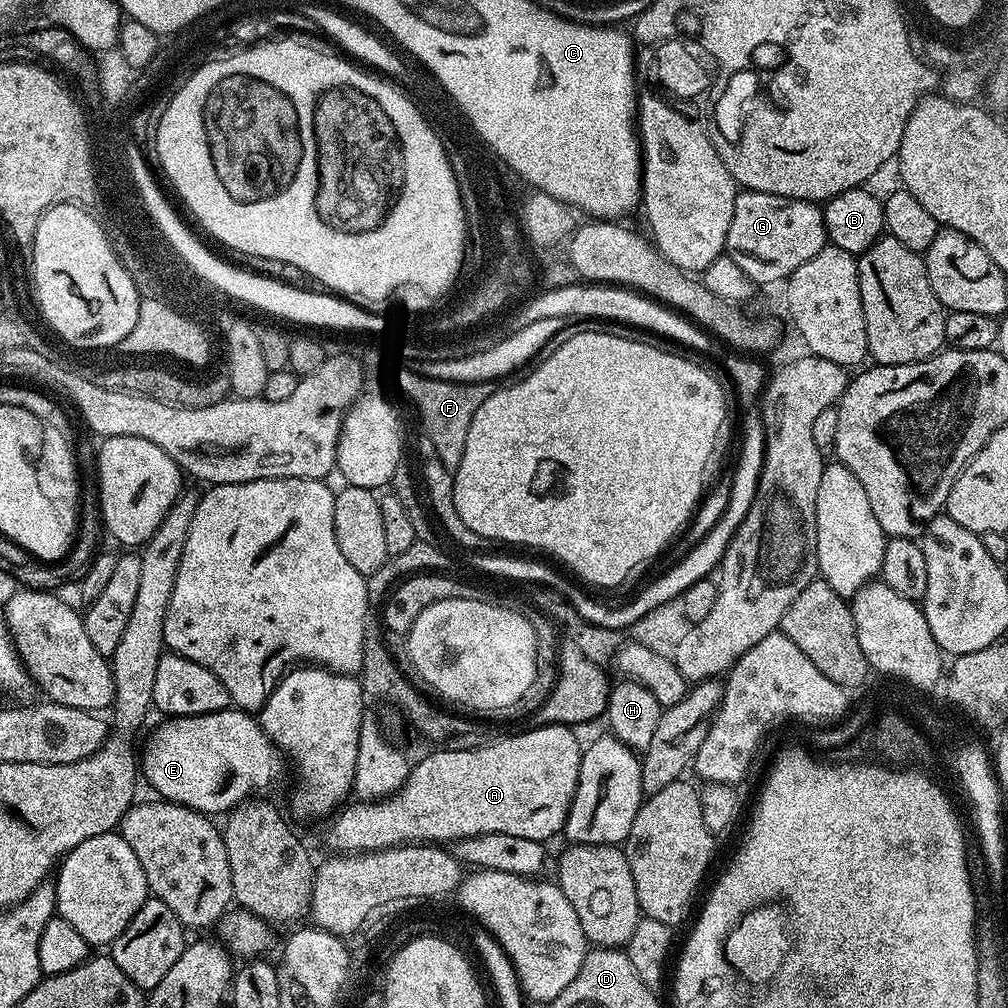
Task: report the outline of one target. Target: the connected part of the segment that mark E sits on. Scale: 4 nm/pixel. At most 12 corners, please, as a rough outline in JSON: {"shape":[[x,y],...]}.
{"shape":[[235,706],[148,736],[157,797],[227,814],[264,794],[282,754]]}

